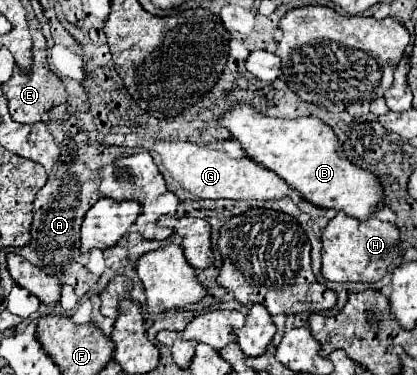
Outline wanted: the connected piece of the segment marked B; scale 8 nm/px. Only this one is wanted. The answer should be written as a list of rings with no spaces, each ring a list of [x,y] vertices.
[[[246,103],[232,107],[222,117],[232,137],[244,147],[244,151],[260,165],[282,177],[294,191],[306,201],[318,207],[332,207],[334,211],[348,213],[360,221],[368,221],[376,209],[386,205],[386,193],[382,193],[382,181],[368,169],[362,169],[342,153],[336,133],[320,119],[274,119],[260,115]]]

